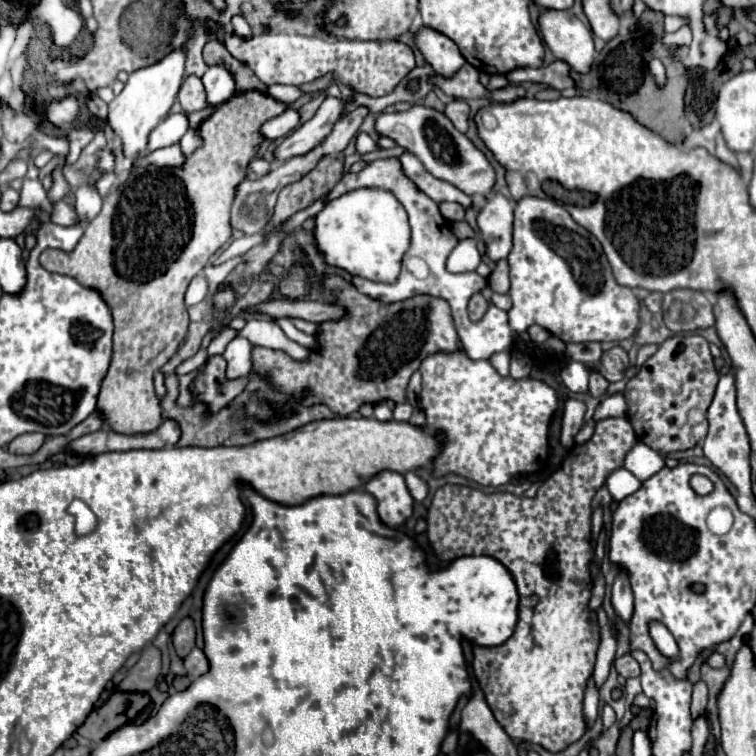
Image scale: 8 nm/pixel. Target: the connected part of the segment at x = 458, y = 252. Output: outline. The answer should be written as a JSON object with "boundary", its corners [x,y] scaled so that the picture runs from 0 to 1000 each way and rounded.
{"boundary":[[[611,316],[601,332],[593,337],[593,348],[590,356],[595,361],[614,361],[614,358],[630,358],[630,353],[635,351],[638,340],[635,332],[630,327],[630,316]]]}

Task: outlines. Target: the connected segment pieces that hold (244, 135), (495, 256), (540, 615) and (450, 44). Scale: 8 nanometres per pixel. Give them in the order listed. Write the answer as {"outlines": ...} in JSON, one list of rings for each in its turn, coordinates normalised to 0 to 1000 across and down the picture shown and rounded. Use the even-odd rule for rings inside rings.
{"outlines":[[[[341,120],[310,126],[299,136],[288,139],[283,149],[265,165],[270,192],[246,210],[243,221],[177,224],[167,242],[143,255],[135,279],[116,295],[98,332],[87,335],[79,329],[61,329],[53,337],[56,353],[71,361],[93,364],[108,377],[130,382],[148,409],[151,470],[135,504],[127,536],[148,570],[159,570],[159,575],[177,575],[206,570],[206,565],[212,565],[212,528],[204,520],[201,499],[233,467],[249,438],[251,425],[243,403],[243,385],[254,366],[259,366],[275,351],[275,343],[304,316],[304,274],[310,266],[310,247],[325,237],[325,218],[331,210],[336,210],[347,187],[341,171],[354,157],[376,149],[378,142],[381,139]]],[[[653,255],[643,263],[643,274],[632,284],[632,300],[643,316],[643,332],[651,345],[669,343],[677,329],[677,271],[675,266]]],[[[804,552],[804,554],[796,554],[788,560],[788,570],[783,575],[780,583],[770,586],[770,589],[759,589],[754,597],[767,597],[767,599],[757,599],[749,604],[746,615],[733,623],[730,628],[735,628],[735,634],[730,631],[728,636],[722,636],[706,660],[698,660],[698,657],[685,657],[685,655],[677,655],[677,652],[638,652],[632,647],[624,647],[624,644],[614,644],[614,642],[587,642],[577,649],[574,660],[571,660],[571,668],[566,673],[566,713],[571,718],[571,724],[577,726],[577,734],[585,739],[585,747],[595,745],[598,739],[603,737],[611,737],[611,734],[648,734],[653,739],[659,739],[661,745],[667,745],[672,750],[672,755],[677,758],[680,769],[683,769],[683,776],[685,776],[685,787],[688,787],[688,819],[685,819],[685,827],[683,827],[683,835],[680,840],[661,856],[627,856],[627,874],[624,874],[624,885],[627,885],[627,896],[630,901],[635,903],[635,911],[640,914],[640,922],[643,922],[643,930],[646,935],[651,938],[656,954],[664,959],[664,964],[680,978],[680,980],[698,980],[698,983],[709,983],[709,985],[717,985],[722,993],[728,996],[741,996],[746,993],[751,985],[757,985],[759,980],[765,980],[772,970],[775,970],[775,962],[772,962],[772,951],[770,951],[770,927],[772,927],[772,917],[775,917],[775,906],[778,906],[778,898],[783,896],[783,888],[786,888],[786,877],[788,877],[788,861],[791,861],[791,819],[788,819],[788,811],[778,806],[778,795],[780,795],[780,784],[783,784],[783,769],[780,769],[780,742],[786,737],[786,724],[783,724],[783,660],[791,649],[791,644],[796,644],[804,634],[804,628],[815,620],[820,620],[825,615],[825,607],[831,602],[831,597],[839,591],[841,586],[841,573],[836,567],[836,562],[828,557],[828,552]],[[728,729],[735,734],[735,753],[733,758],[725,755],[722,761],[722,742],[728,737]]],[[[556,36],[550,41],[550,60],[582,102],[595,104],[616,83],[603,57],[569,36]]]]}

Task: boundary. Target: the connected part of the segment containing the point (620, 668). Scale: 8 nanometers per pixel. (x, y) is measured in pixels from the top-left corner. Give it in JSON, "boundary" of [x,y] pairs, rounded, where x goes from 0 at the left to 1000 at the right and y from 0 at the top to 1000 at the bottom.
{"boundary":[[[825,866],[825,869],[817,869],[812,874],[815,880],[815,888],[823,893],[823,896],[844,896],[847,893],[847,880],[841,877],[841,872],[836,866]]]}

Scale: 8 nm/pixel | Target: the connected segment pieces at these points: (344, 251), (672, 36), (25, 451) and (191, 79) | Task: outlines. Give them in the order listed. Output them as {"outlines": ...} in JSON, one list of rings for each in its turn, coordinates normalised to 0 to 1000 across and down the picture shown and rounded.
{"outlines":[[[[500,247],[463,253],[460,258],[434,266],[415,290],[418,327],[431,351],[458,356],[466,364],[476,364],[471,356],[479,356],[479,366],[489,372],[524,372],[524,364],[529,364],[532,340],[542,327],[542,298],[532,269],[516,253]]],[[[905,33],[892,44],[878,44],[877,61],[886,63],[893,61],[911,61],[915,54],[915,42],[911,34]]],[[[32,573],[11,589],[11,597],[21,599],[21,602],[42,602],[56,591],[58,581],[61,578],[56,573]]],[[[253,99],[243,106],[234,126],[235,134],[246,149],[270,144],[270,142],[272,142],[270,128],[272,128],[272,123],[270,123],[267,106],[257,99]]]]}

